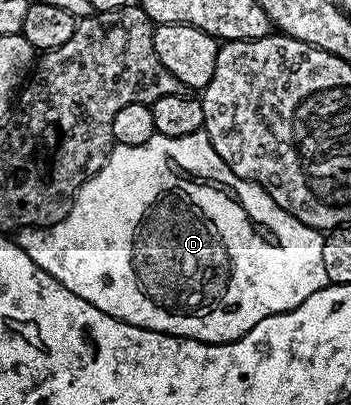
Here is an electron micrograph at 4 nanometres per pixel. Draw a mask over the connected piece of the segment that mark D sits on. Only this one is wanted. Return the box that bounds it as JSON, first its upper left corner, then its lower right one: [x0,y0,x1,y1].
[16,131,329,344]

